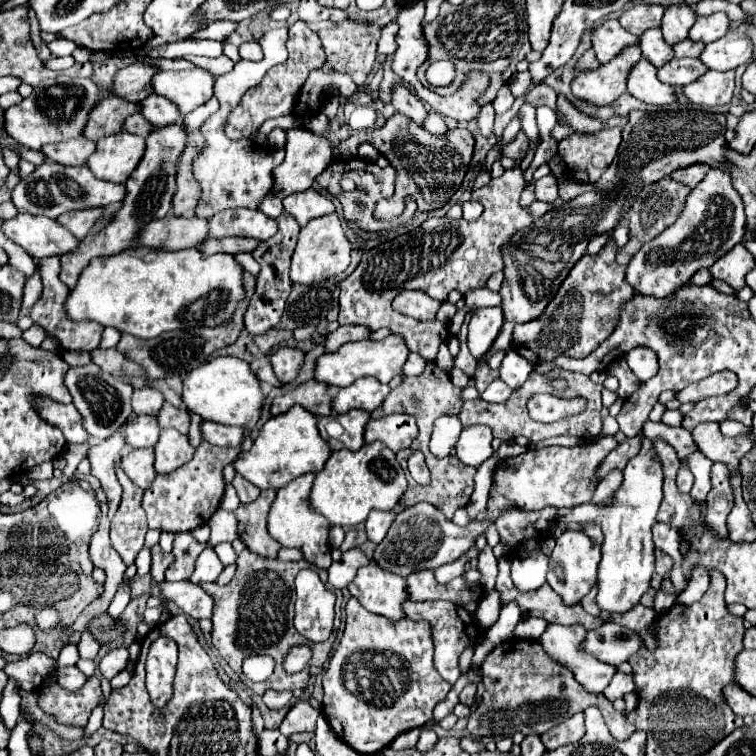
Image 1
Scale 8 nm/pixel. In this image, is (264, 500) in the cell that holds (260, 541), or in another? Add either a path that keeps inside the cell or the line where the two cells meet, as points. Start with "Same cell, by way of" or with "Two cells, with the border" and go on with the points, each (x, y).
Same cell, by way of (261, 521)

